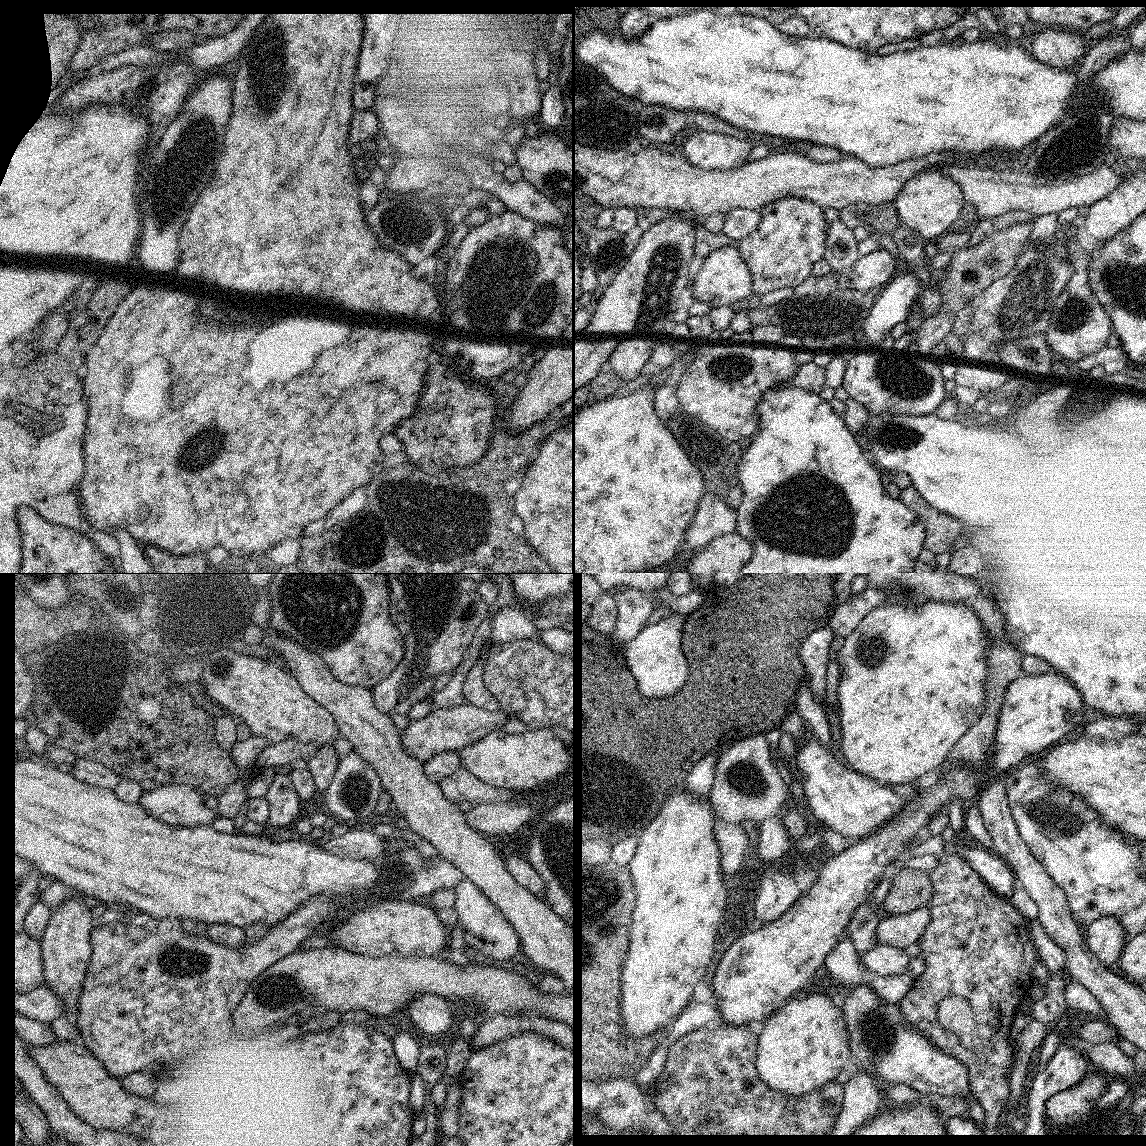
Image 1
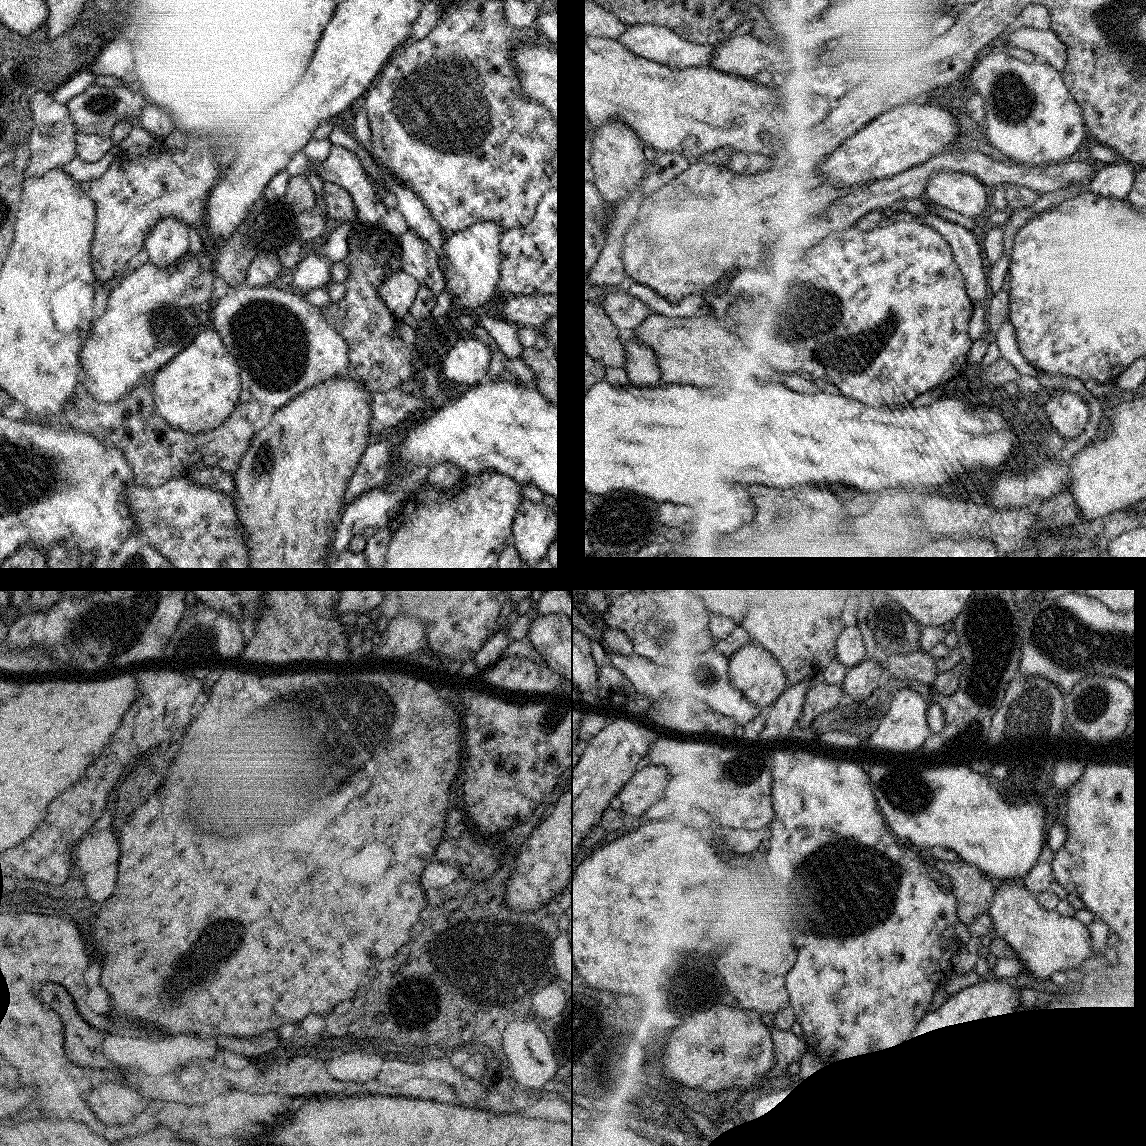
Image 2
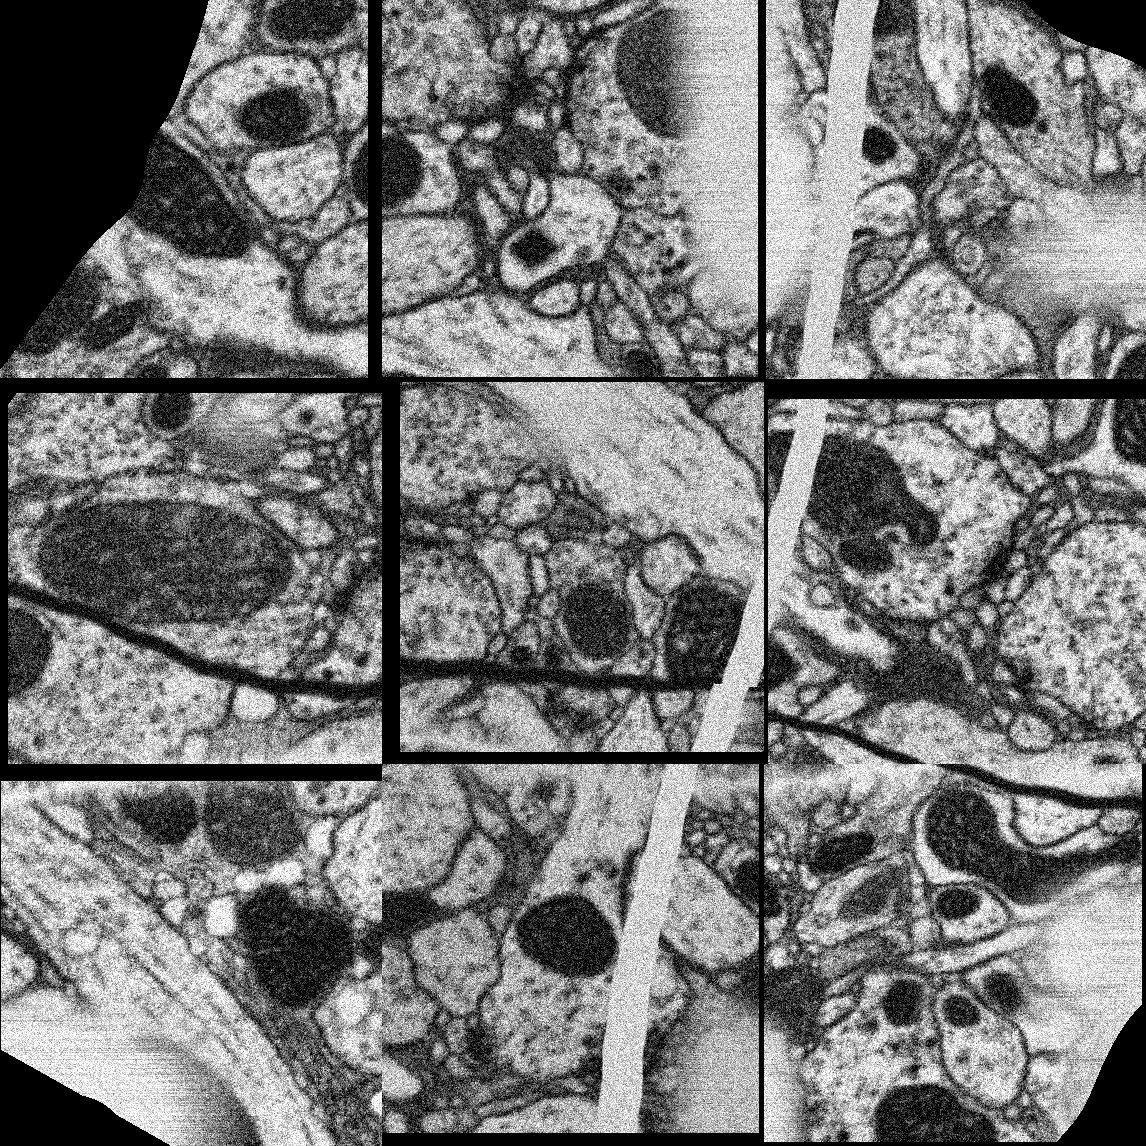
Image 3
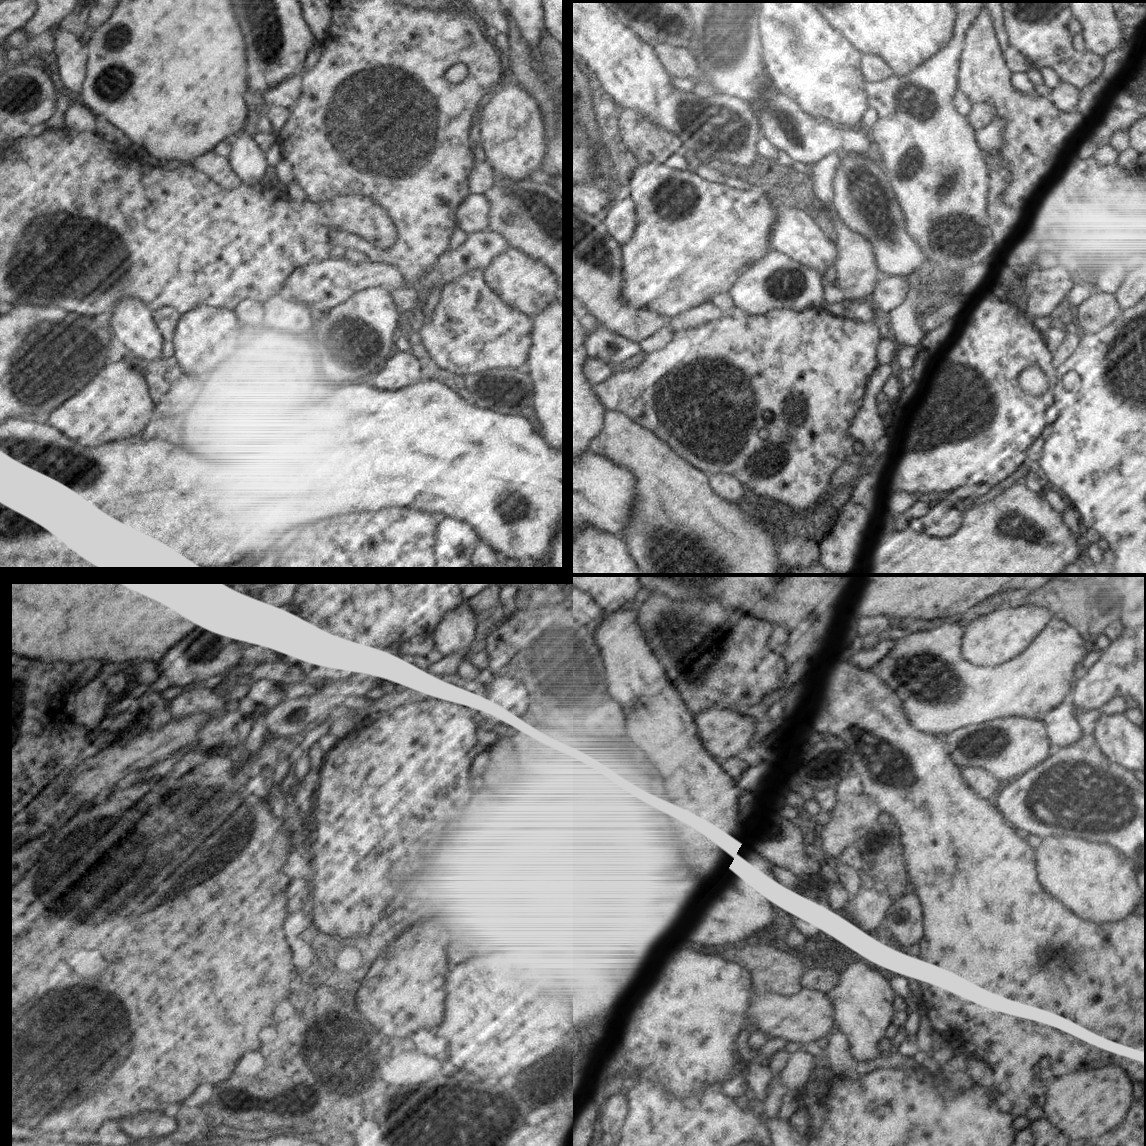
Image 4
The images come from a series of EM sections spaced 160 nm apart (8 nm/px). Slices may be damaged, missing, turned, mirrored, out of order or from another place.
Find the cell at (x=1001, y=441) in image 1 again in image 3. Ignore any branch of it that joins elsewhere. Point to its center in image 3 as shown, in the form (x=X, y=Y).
(x=701, y=920)

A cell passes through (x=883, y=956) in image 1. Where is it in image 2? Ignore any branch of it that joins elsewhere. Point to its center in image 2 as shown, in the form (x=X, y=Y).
(x=314, y=272)

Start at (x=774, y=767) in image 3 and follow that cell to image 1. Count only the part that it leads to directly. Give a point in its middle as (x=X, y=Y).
(x=884, y=219)

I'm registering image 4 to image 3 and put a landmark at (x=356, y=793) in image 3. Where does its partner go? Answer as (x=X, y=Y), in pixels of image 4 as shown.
(x=448, y=979)

